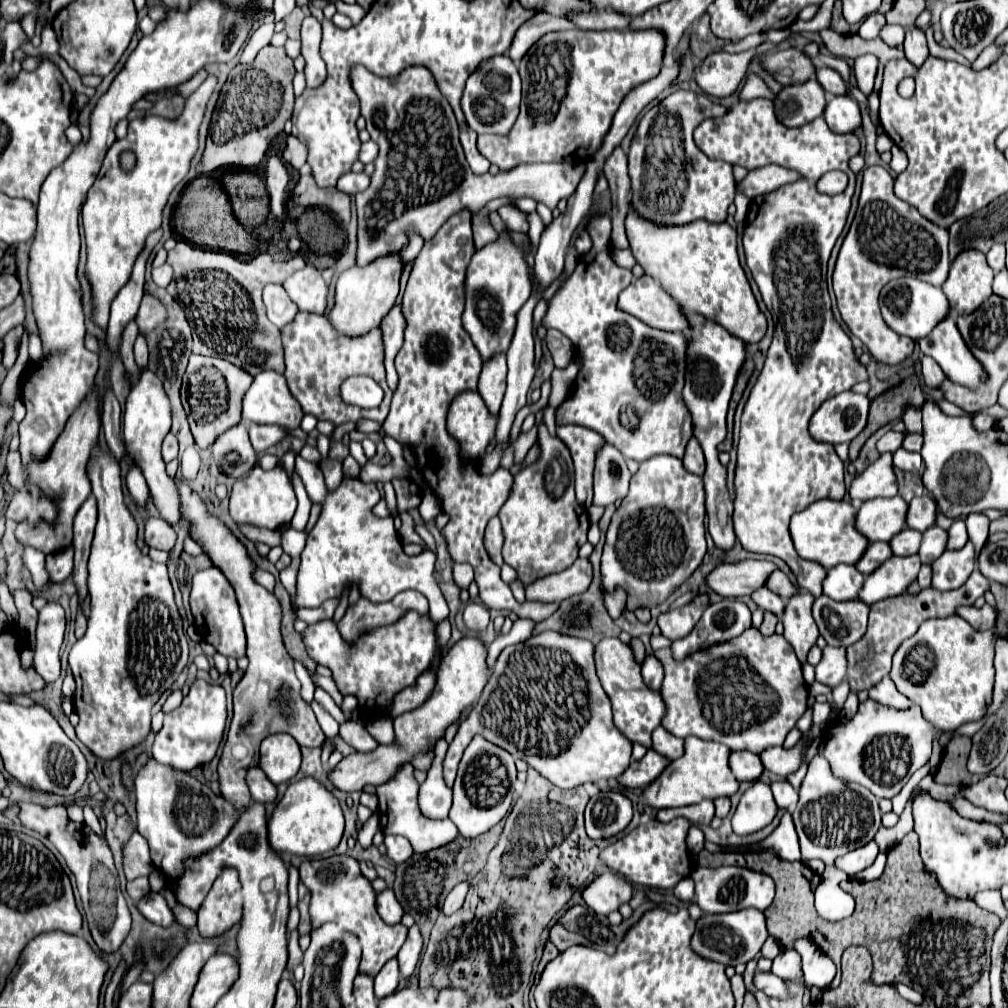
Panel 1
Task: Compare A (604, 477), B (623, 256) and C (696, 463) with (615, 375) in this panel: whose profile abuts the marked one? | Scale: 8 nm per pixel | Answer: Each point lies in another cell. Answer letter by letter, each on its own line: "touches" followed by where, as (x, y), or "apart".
A: touches (617, 449)
B: touches (616, 262)
C: touches (685, 447)

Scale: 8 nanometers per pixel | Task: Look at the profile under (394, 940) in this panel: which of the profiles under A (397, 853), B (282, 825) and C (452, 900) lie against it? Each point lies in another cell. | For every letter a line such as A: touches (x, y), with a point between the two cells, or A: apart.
A: apart
B: touches (314, 857)
C: apart

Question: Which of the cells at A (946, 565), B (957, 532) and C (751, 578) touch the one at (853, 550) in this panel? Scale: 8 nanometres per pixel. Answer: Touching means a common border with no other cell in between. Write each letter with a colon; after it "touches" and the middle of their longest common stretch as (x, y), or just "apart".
A: apart
B: apart
C: apart

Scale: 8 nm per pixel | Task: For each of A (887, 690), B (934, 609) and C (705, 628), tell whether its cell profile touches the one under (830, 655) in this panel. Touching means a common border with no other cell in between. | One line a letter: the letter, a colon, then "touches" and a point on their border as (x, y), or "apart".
A: apart
B: touches (846, 664)
C: apart

